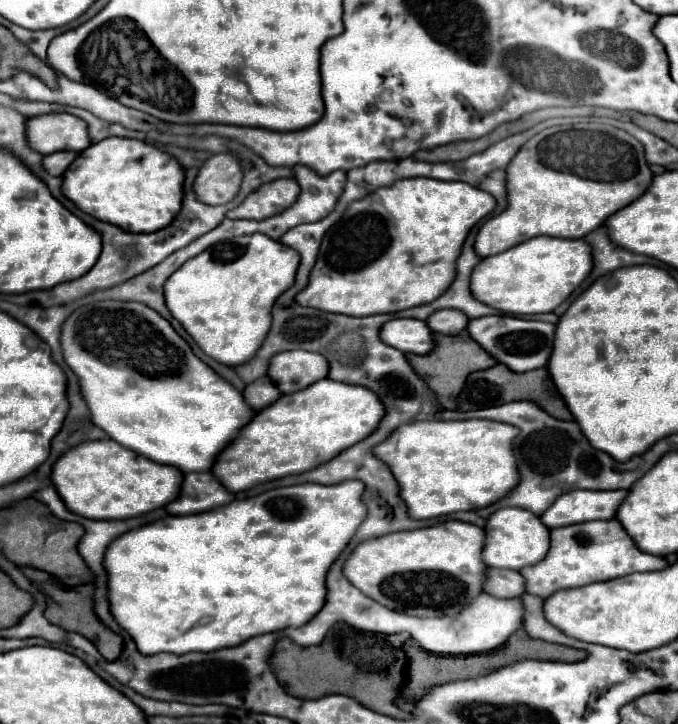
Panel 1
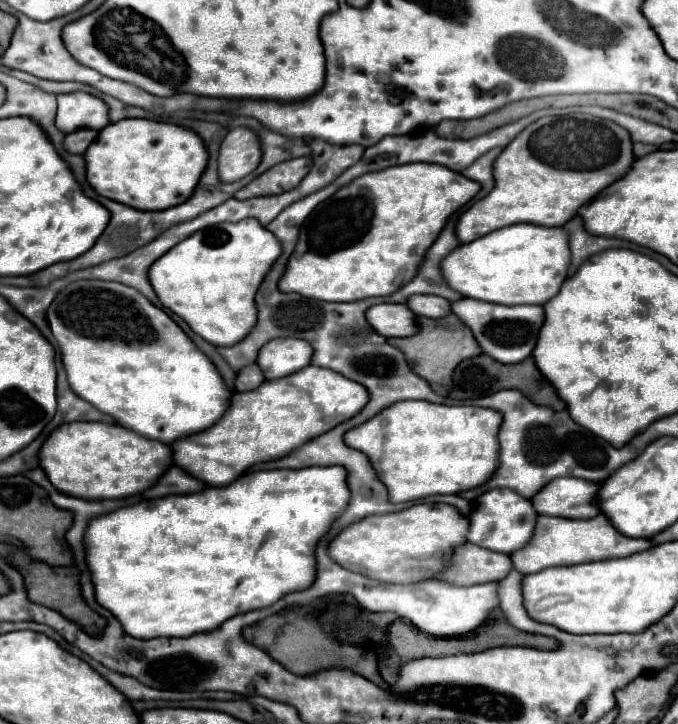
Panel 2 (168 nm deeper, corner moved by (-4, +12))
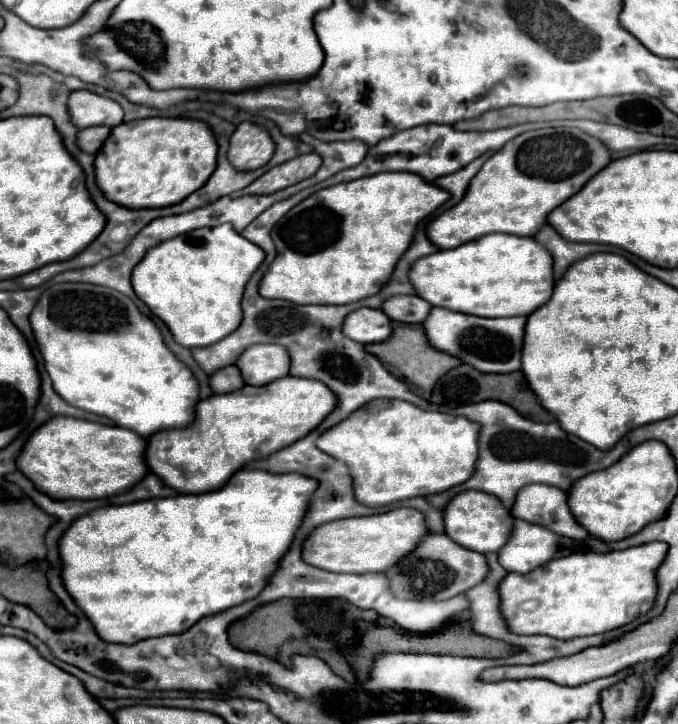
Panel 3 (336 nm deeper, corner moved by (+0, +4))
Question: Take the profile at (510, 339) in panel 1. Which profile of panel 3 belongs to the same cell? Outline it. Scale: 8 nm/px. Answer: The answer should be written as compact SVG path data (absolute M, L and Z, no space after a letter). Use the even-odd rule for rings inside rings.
M432 308L426 322L426 336L430 344L452 356L458 356L466 364L478 368L480 372L514 372L520 370L522 340L526 328L526 316L514 318L480 318L470 314L460 314L448 308Z

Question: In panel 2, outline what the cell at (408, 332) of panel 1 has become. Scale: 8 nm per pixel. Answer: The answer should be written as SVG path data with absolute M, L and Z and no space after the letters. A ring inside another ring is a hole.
M376 304L366 310L366 320L380 336L412 336L418 332L414 314L406 304Z

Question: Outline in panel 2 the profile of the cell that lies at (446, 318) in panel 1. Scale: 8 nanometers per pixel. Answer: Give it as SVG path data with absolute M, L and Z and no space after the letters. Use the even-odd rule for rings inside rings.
M416 294L406 300L406 306L416 314L416 316L426 316L426 318L442 318L450 312L450 302L440 298L440 296L428 296L428 294Z

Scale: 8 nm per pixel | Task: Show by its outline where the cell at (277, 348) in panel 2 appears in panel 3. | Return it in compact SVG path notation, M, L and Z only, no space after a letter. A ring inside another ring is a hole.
M254 344L252 348L246 348L244 354L240 354L236 366L240 368L246 384L260 386L288 376L290 356L284 346Z

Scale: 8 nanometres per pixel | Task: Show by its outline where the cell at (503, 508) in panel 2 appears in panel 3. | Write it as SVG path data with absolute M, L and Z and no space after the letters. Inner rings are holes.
M466 490L454 496L452 502L446 506L444 524L446 524L446 534L456 544L480 554L488 554L488 552L500 552L500 548L508 542L510 532L514 528L514 518L510 510L506 510L496 496L478 490Z

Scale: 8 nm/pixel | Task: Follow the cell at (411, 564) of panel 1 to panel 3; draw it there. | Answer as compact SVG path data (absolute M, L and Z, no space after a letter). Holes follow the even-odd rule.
M396 508L376 516L344 518L328 522L316 528L304 542L302 558L328 572L348 572L348 574L386 574L392 564L398 564L402 556L408 556L420 540L430 534L424 514L414 508Z

